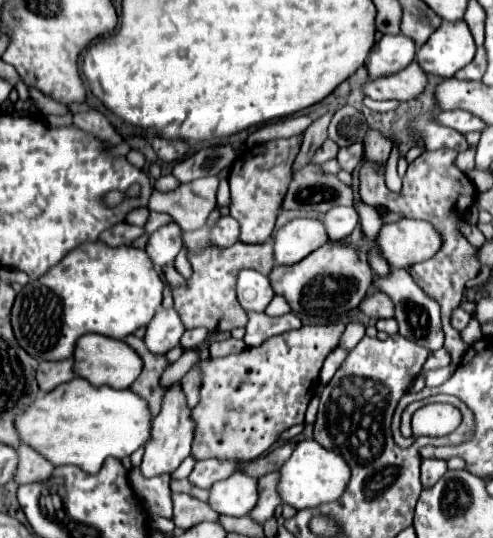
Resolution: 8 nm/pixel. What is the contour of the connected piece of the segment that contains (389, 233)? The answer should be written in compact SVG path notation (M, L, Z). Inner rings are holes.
M402 218L400 222L382 226L382 230L378 234L378 244L380 244L384 258L390 262L392 268L410 268L418 262L432 258L442 248L442 236L430 222L414 220L414 218Z

